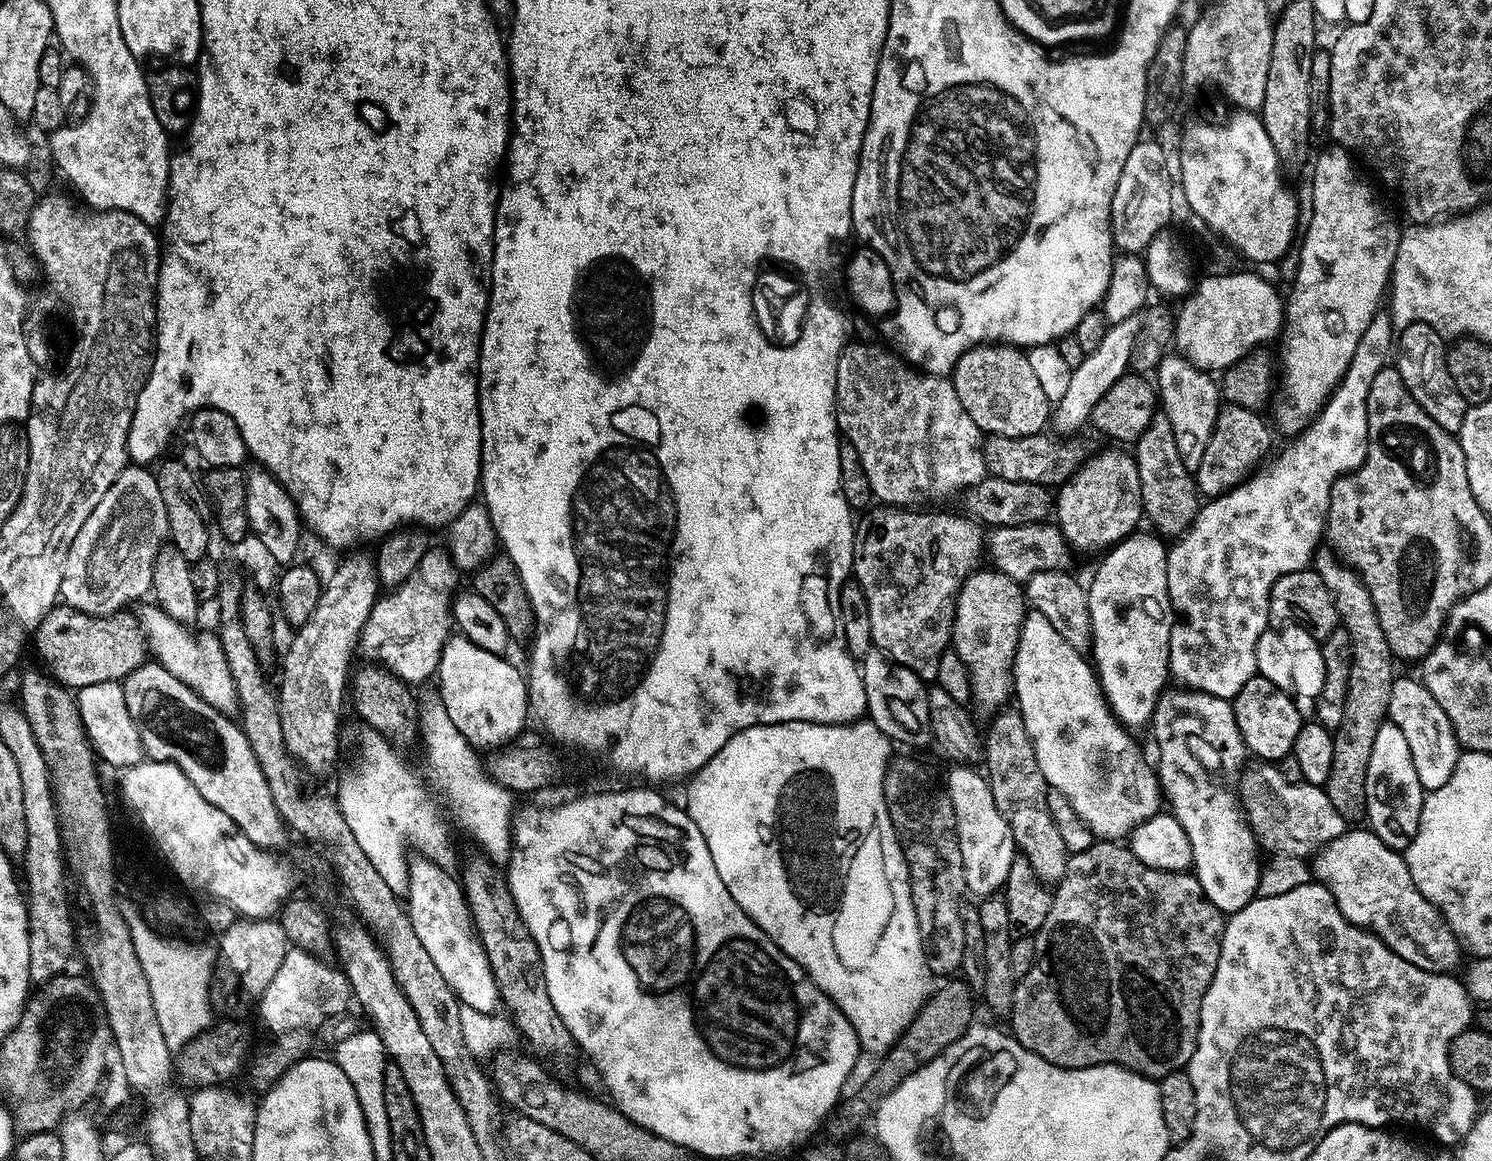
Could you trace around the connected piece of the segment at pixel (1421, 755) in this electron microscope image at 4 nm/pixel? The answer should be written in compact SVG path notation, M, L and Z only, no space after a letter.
M1393 679L1390 706L1386 716L1406 737L1414 770L1418 770L1418 782L1422 782L1422 786L1428 792L1438 790L1438 786L1446 786L1446 782L1450 782L1450 774L1454 774L1454 766L1462 749L1460 743L1456 741L1450 718L1446 718L1442 706L1438 706L1438 702L1432 697L1426 685L1419 679Z

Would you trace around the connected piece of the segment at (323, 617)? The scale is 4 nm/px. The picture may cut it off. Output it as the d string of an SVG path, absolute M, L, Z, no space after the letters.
M356 550L348 556L336 569L332 572L332 577L327 578L323 585L323 592L318 598L318 604L314 607L314 612L310 614L309 620L302 626L295 629L296 637L288 644L288 653L284 656L284 673L280 676L280 688L278 684L278 699L280 701L280 717L282 718L282 734L286 738L286 746L290 750L294 759L300 763L300 767L304 769L305 773L316 776L328 776L332 772L332 767L336 764L336 755L340 752L340 703L345 703L346 700L346 685L350 680L350 672L348 676L348 663L352 660L353 652L357 649L360 638L360 631L364 629L366 618L370 618L370 610L376 604L378 597L382 592L382 585L380 579L376 577L376 562L371 555L360 552L364 550Z

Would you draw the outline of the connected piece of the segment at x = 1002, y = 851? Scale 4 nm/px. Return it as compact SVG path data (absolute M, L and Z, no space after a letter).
M952 766L948 772L946 791L956 815L968 892L976 895L976 898L987 898L1003 889L1018 849L1006 818L1002 818L998 806L994 806L994 794L987 779L976 771L972 766Z

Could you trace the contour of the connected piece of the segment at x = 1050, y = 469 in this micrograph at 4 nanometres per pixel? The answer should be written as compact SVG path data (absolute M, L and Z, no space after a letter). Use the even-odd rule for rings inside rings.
M1041 432L1021 438L989 435L982 444L985 471L1008 482L1034 482L1045 486L1064 484L1096 450L1093 442L1082 442L1078 436L1048 436ZM1053 484L1053 485L1052 485Z

